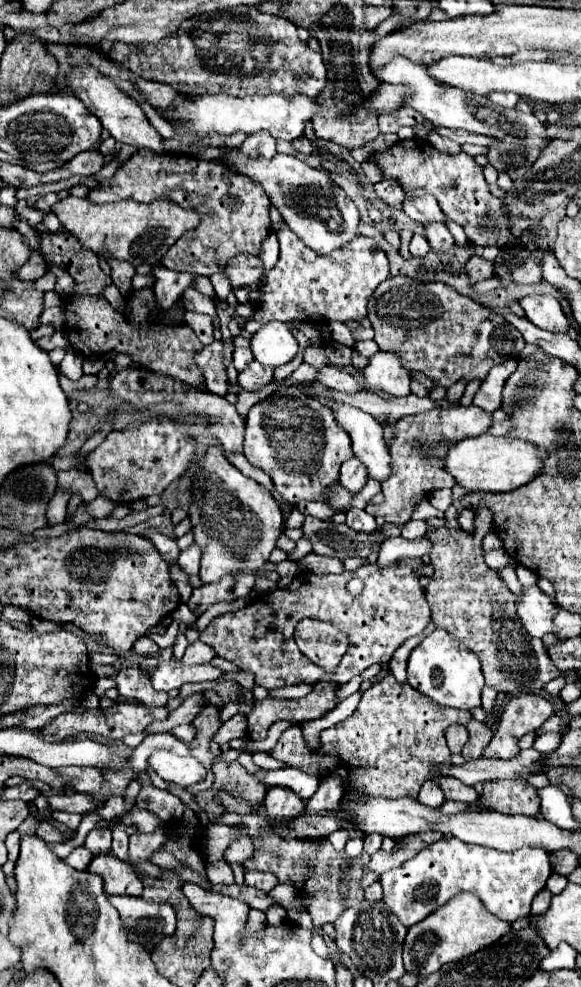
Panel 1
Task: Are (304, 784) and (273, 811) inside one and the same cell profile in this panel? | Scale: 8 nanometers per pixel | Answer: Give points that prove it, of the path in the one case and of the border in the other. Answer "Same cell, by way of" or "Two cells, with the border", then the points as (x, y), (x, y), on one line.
Two cells, with the border (268, 788), (278, 786), (286, 787), (288, 790), (293, 791), (294, 794), (297, 794), (299, 796), (299, 799), (302, 799), (304, 802), (306, 802)

